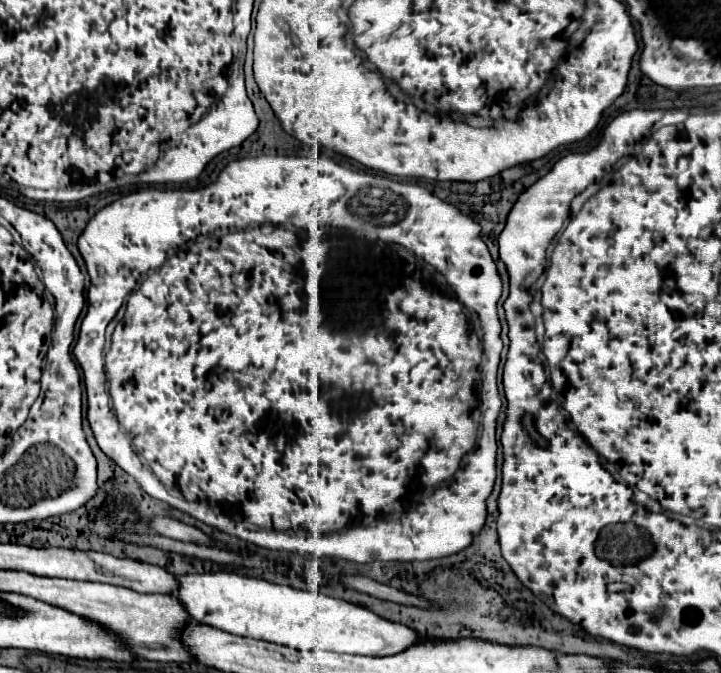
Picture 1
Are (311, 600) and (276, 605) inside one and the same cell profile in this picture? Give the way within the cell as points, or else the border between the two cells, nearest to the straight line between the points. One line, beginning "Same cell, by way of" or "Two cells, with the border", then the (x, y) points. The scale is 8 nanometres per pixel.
Same cell, by way of (293, 603)

